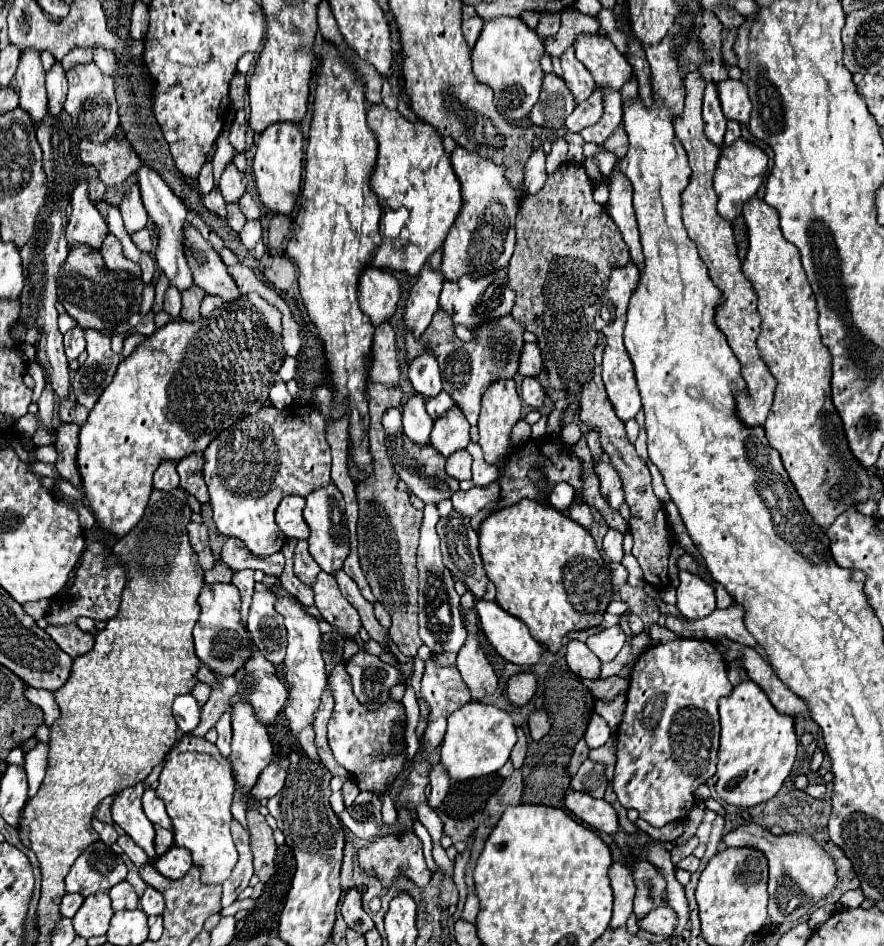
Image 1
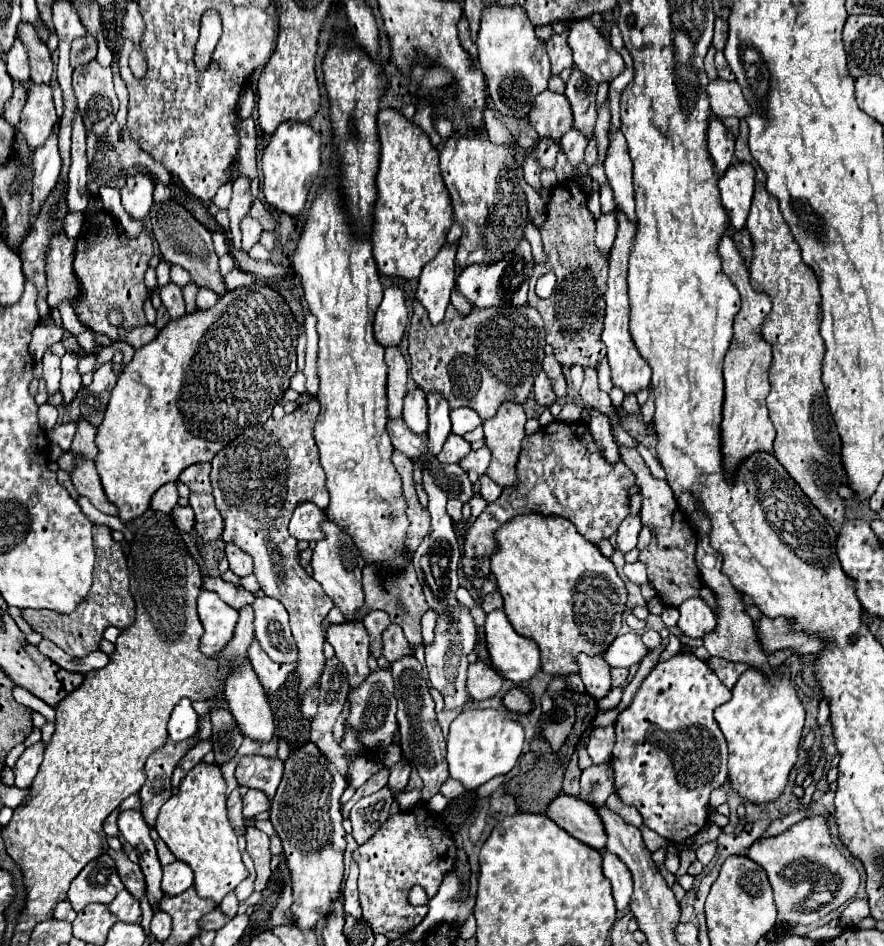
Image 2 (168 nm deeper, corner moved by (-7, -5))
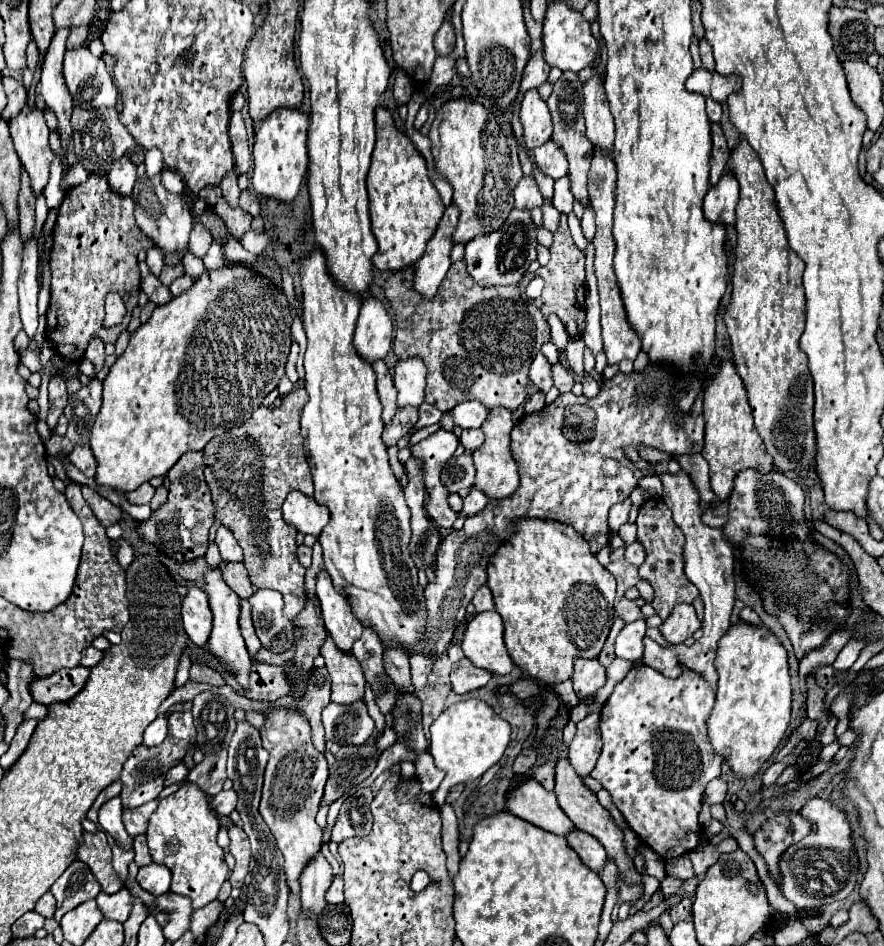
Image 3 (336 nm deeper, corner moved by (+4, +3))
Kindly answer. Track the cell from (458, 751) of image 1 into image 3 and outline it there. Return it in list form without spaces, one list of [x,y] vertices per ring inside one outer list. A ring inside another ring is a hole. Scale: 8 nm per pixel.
[[[470,698],[446,708],[430,726],[430,754],[436,766],[446,772],[440,788],[432,794],[434,802],[442,806],[452,786],[472,782],[488,768],[498,764],[510,742],[510,734],[512,726],[500,718],[484,700]]]

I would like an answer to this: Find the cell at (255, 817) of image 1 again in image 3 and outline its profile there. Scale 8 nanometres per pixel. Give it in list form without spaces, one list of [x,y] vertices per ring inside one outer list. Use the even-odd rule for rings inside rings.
[[[230,826],[228,828],[230,834],[230,854],[236,858],[236,866],[230,872],[230,884],[232,888],[242,888],[244,880],[250,872],[250,840],[246,836],[246,832],[238,826]]]

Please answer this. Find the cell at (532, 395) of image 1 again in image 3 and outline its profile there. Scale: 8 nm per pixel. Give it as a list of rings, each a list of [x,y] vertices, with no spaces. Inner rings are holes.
[[[538,354],[530,366],[530,380],[540,392],[548,392],[552,388],[552,376],[550,376],[550,362]]]

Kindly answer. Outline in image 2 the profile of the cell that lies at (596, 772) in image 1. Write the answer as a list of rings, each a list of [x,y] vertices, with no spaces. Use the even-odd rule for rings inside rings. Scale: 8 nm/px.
[[[611,764],[589,766],[581,774],[581,796],[583,800],[591,800],[593,804],[605,804],[609,794],[613,794],[613,768]]]

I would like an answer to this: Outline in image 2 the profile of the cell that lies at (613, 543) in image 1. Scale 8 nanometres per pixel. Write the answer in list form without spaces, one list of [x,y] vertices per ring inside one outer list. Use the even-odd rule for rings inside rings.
[[[629,514],[623,522],[621,522],[621,526],[619,526],[619,530],[617,530],[617,550],[621,550],[621,552],[629,552],[629,550],[633,550],[635,546],[637,546],[637,536],[639,536],[639,532],[641,532],[641,520],[639,520],[639,516],[633,516],[633,514]]]

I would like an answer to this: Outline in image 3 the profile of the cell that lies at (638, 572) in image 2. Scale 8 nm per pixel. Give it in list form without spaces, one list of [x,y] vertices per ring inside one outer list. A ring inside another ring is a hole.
[[[634,542],[632,546],[628,546],[626,552],[624,552],[624,558],[626,558],[630,564],[640,566],[640,564],[644,562],[644,548],[642,548],[642,544],[640,544],[640,542]]]

